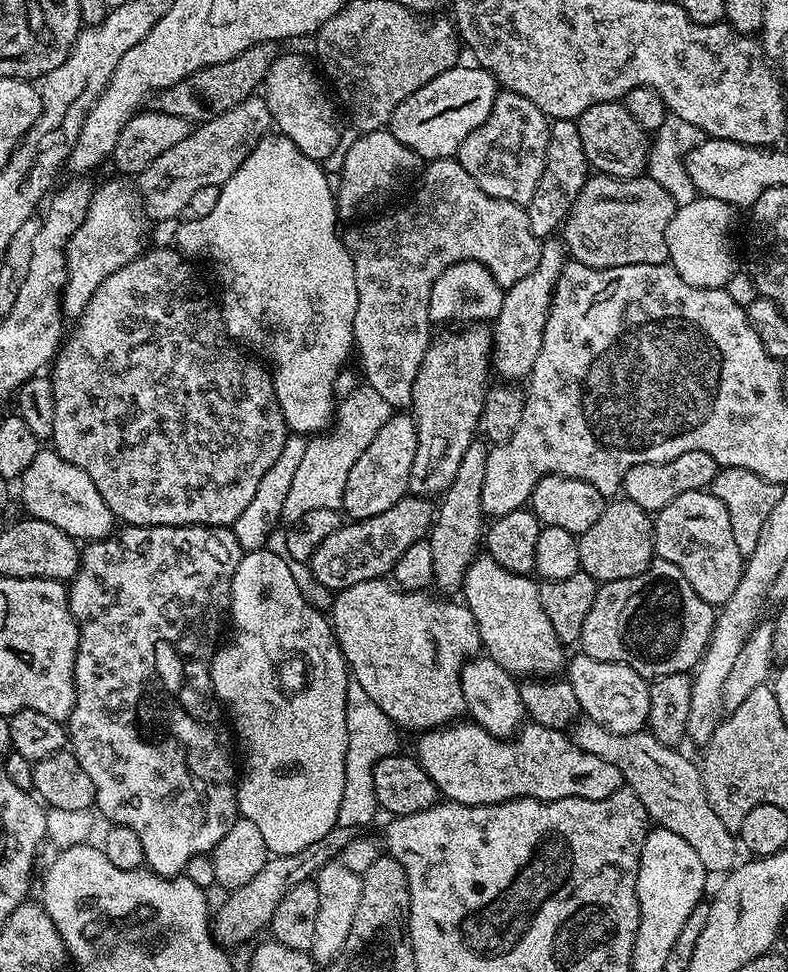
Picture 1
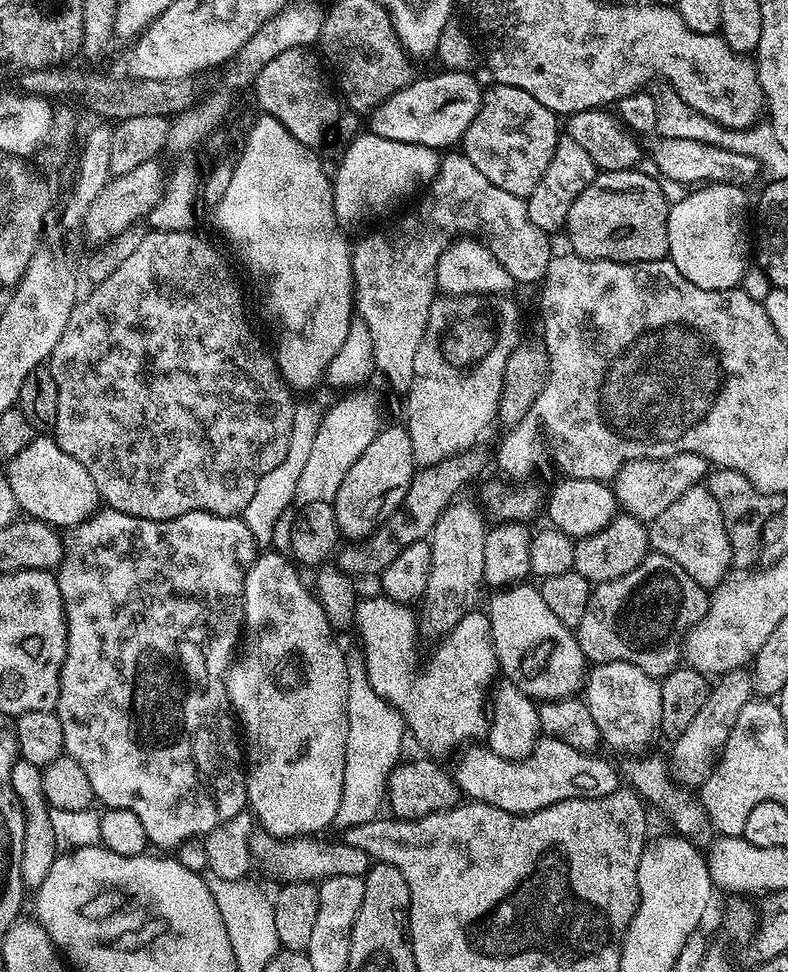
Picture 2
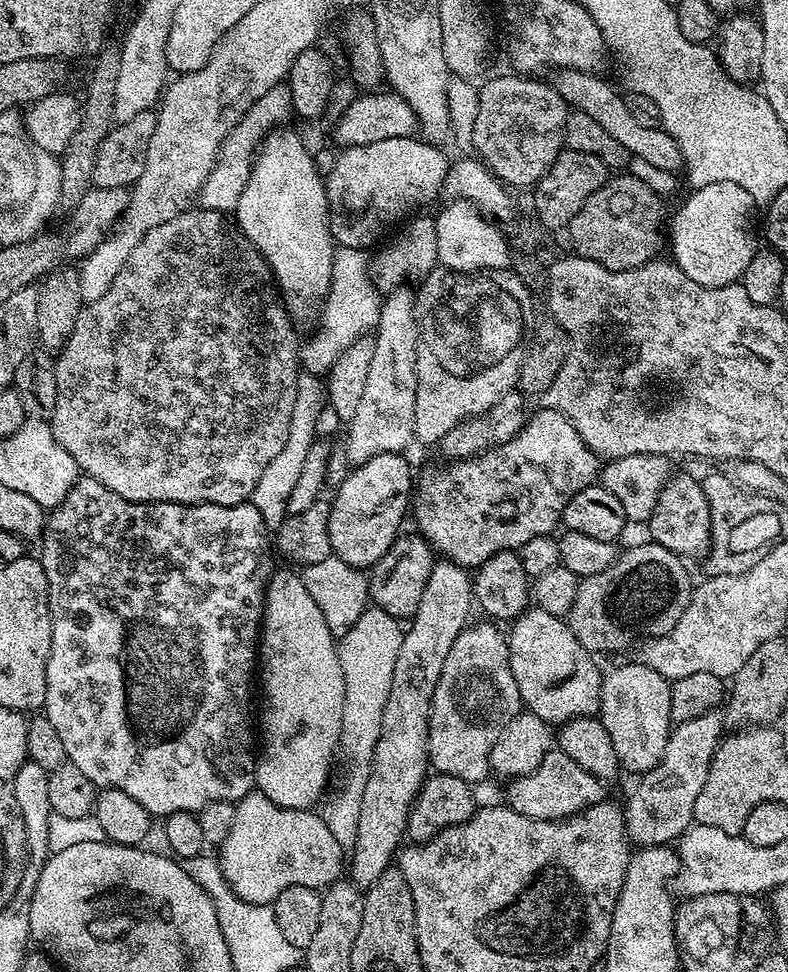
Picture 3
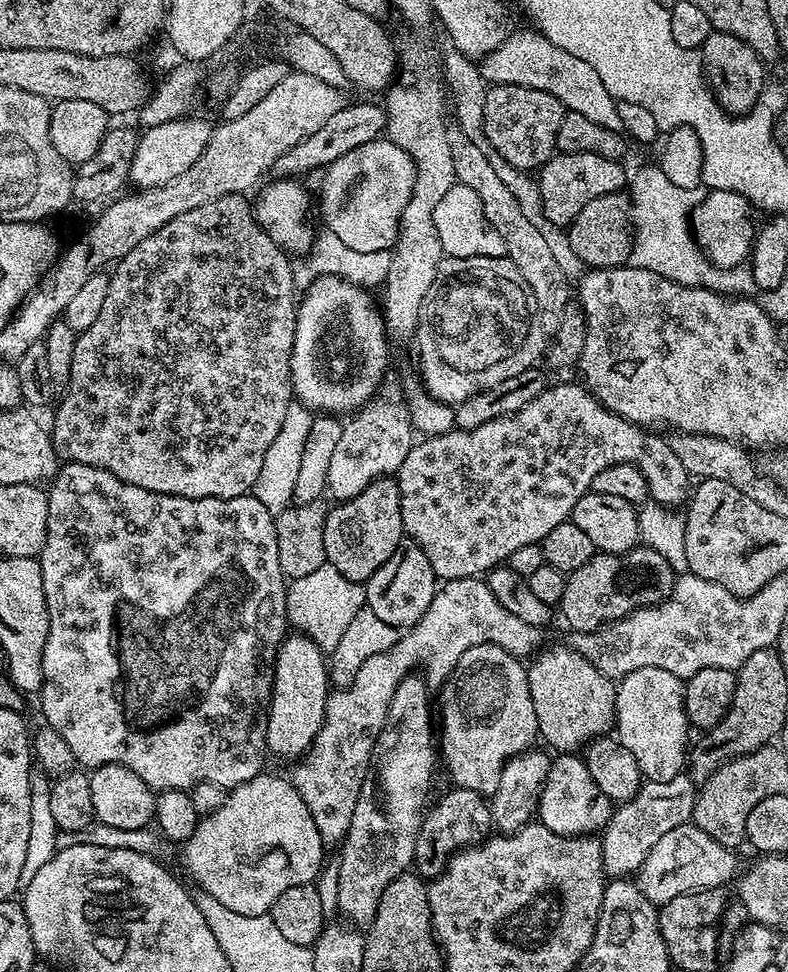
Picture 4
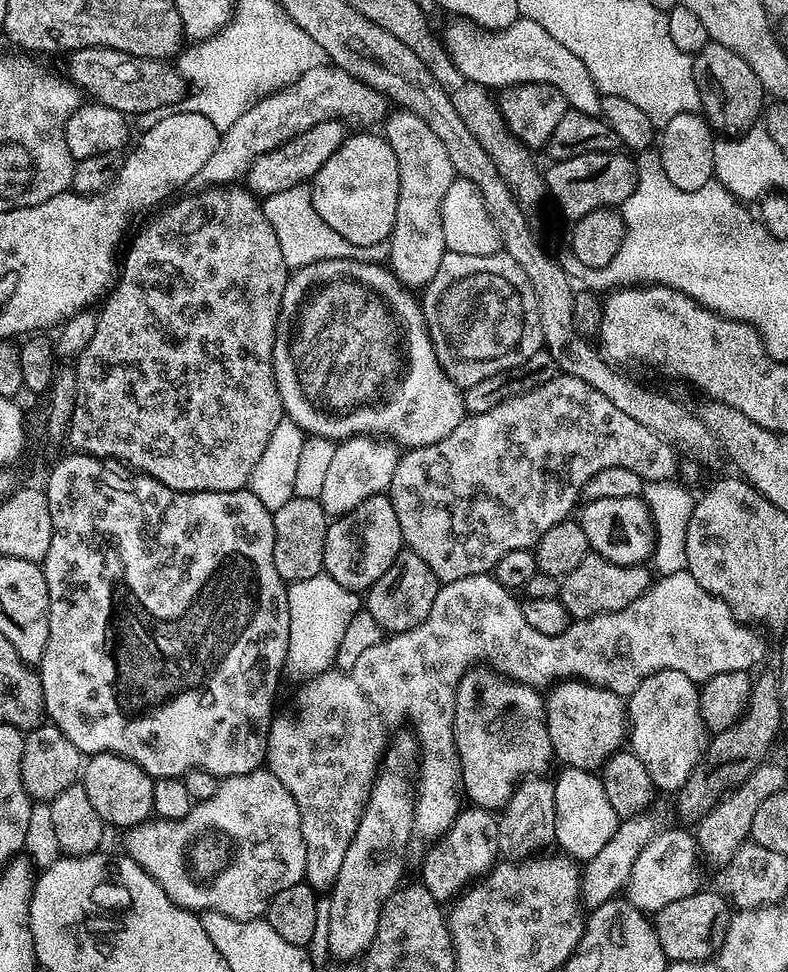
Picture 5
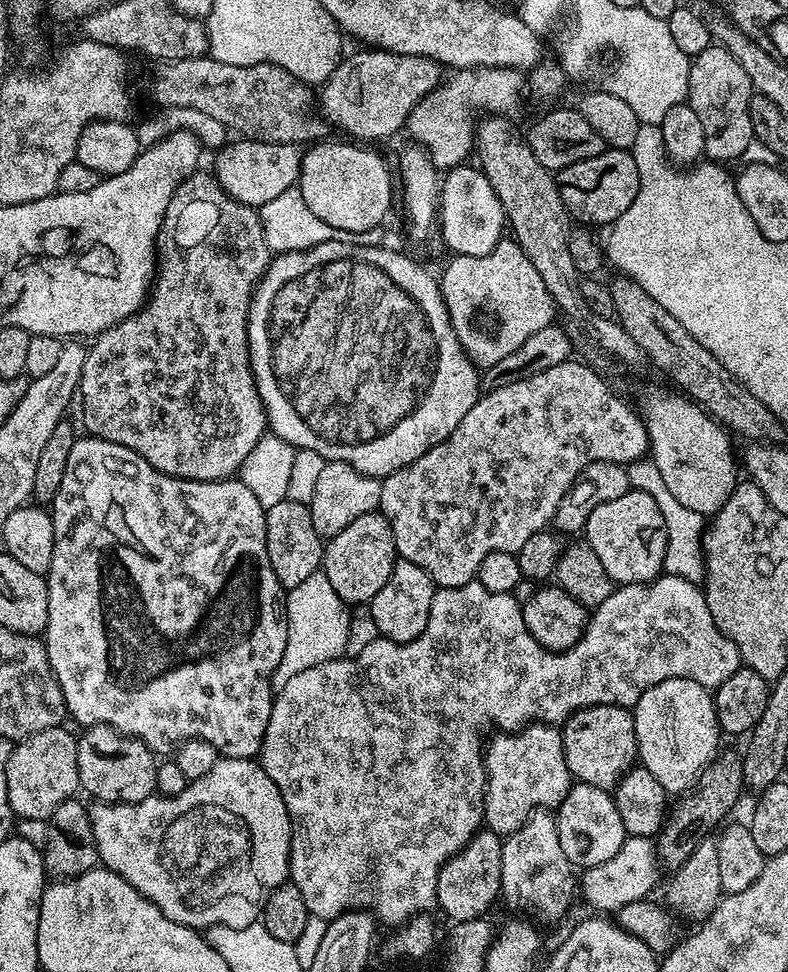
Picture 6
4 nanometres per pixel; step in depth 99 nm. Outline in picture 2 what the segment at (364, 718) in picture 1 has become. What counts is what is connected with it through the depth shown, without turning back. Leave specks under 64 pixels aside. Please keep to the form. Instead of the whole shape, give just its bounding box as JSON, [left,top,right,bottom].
[334,655,406,830]

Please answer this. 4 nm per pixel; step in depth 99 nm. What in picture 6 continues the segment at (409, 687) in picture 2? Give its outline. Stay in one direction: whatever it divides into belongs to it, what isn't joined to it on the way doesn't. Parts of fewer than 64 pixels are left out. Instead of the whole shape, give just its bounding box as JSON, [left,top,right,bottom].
[484,722,574,838]

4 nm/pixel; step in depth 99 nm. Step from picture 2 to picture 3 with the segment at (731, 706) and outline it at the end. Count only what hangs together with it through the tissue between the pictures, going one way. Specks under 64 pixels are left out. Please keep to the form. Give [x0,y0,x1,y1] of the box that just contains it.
[623,710,726,848]

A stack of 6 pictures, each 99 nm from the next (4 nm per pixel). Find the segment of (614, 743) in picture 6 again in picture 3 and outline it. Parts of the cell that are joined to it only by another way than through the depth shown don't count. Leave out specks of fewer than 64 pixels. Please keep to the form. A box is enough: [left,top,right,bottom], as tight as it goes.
[507,606,602,726]

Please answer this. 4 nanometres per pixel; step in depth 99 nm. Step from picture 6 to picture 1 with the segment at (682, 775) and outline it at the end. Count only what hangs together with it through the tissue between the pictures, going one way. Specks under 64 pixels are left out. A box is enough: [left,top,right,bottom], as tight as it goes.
[566,654,650,734]

